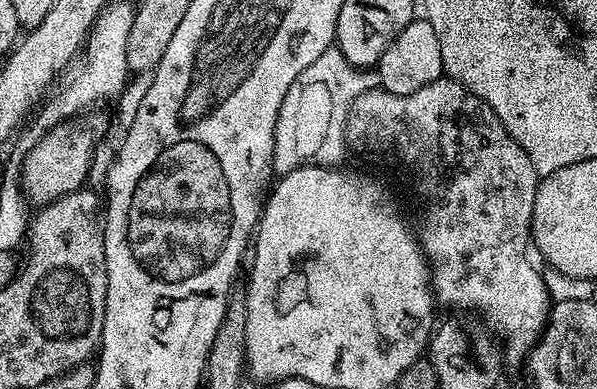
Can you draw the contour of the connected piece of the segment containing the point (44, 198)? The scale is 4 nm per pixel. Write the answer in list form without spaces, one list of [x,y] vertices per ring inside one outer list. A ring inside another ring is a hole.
[[[85,115],[80,119],[70,119],[48,130],[45,136],[24,154],[19,165],[19,184],[24,200],[30,206],[50,205],[55,199],[73,193],[86,184],[85,176],[89,173],[89,164],[93,161],[93,148],[105,129],[101,117]]]

